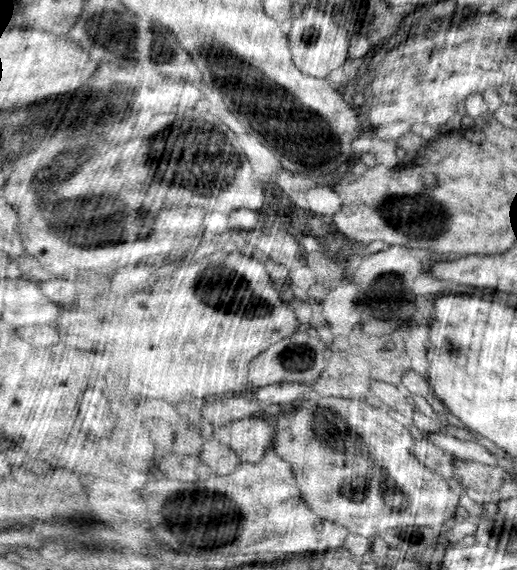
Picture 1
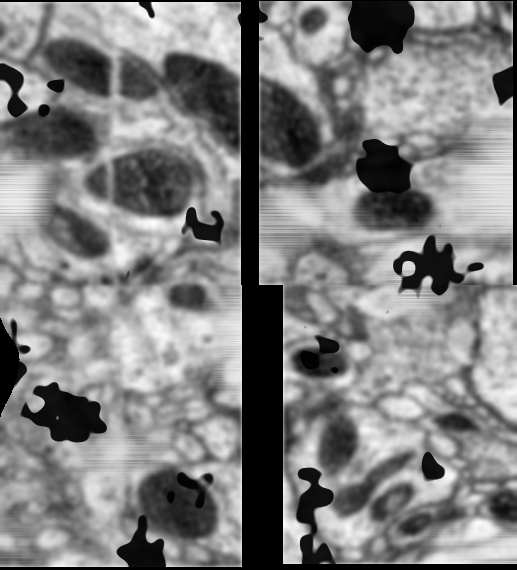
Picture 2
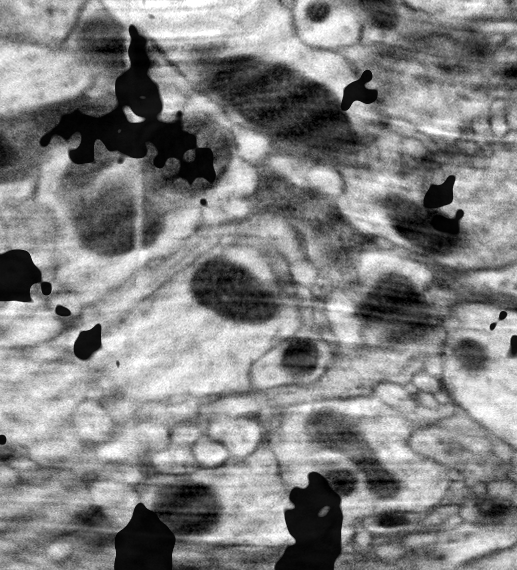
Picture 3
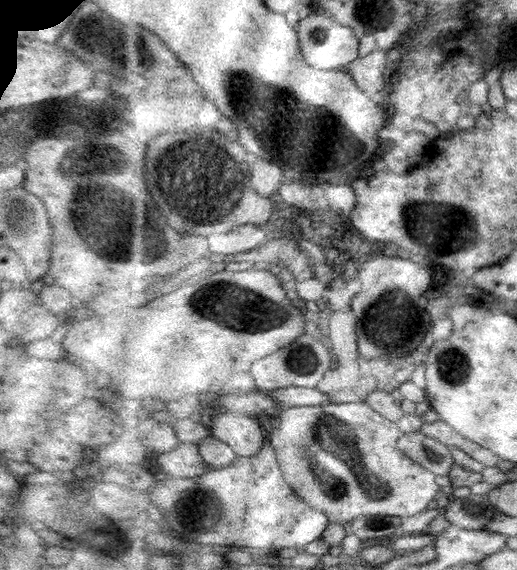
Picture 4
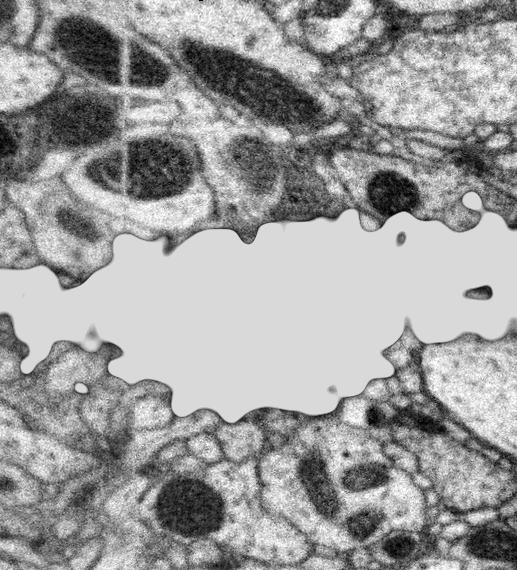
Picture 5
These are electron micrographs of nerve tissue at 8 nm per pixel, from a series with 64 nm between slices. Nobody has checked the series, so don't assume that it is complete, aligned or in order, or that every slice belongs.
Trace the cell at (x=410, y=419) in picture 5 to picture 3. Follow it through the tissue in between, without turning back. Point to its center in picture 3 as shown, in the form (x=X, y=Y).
(x=477, y=470)

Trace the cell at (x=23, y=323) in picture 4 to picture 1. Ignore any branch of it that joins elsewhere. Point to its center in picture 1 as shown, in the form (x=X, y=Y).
(x=17, y=302)

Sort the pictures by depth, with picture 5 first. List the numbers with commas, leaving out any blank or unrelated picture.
5, 2, 1, 3, 4

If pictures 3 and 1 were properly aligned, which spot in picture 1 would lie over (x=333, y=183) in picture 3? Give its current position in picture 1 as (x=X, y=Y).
(x=332, y=203)

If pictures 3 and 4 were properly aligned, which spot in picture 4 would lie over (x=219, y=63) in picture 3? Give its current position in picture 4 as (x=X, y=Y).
(x=232, y=74)

